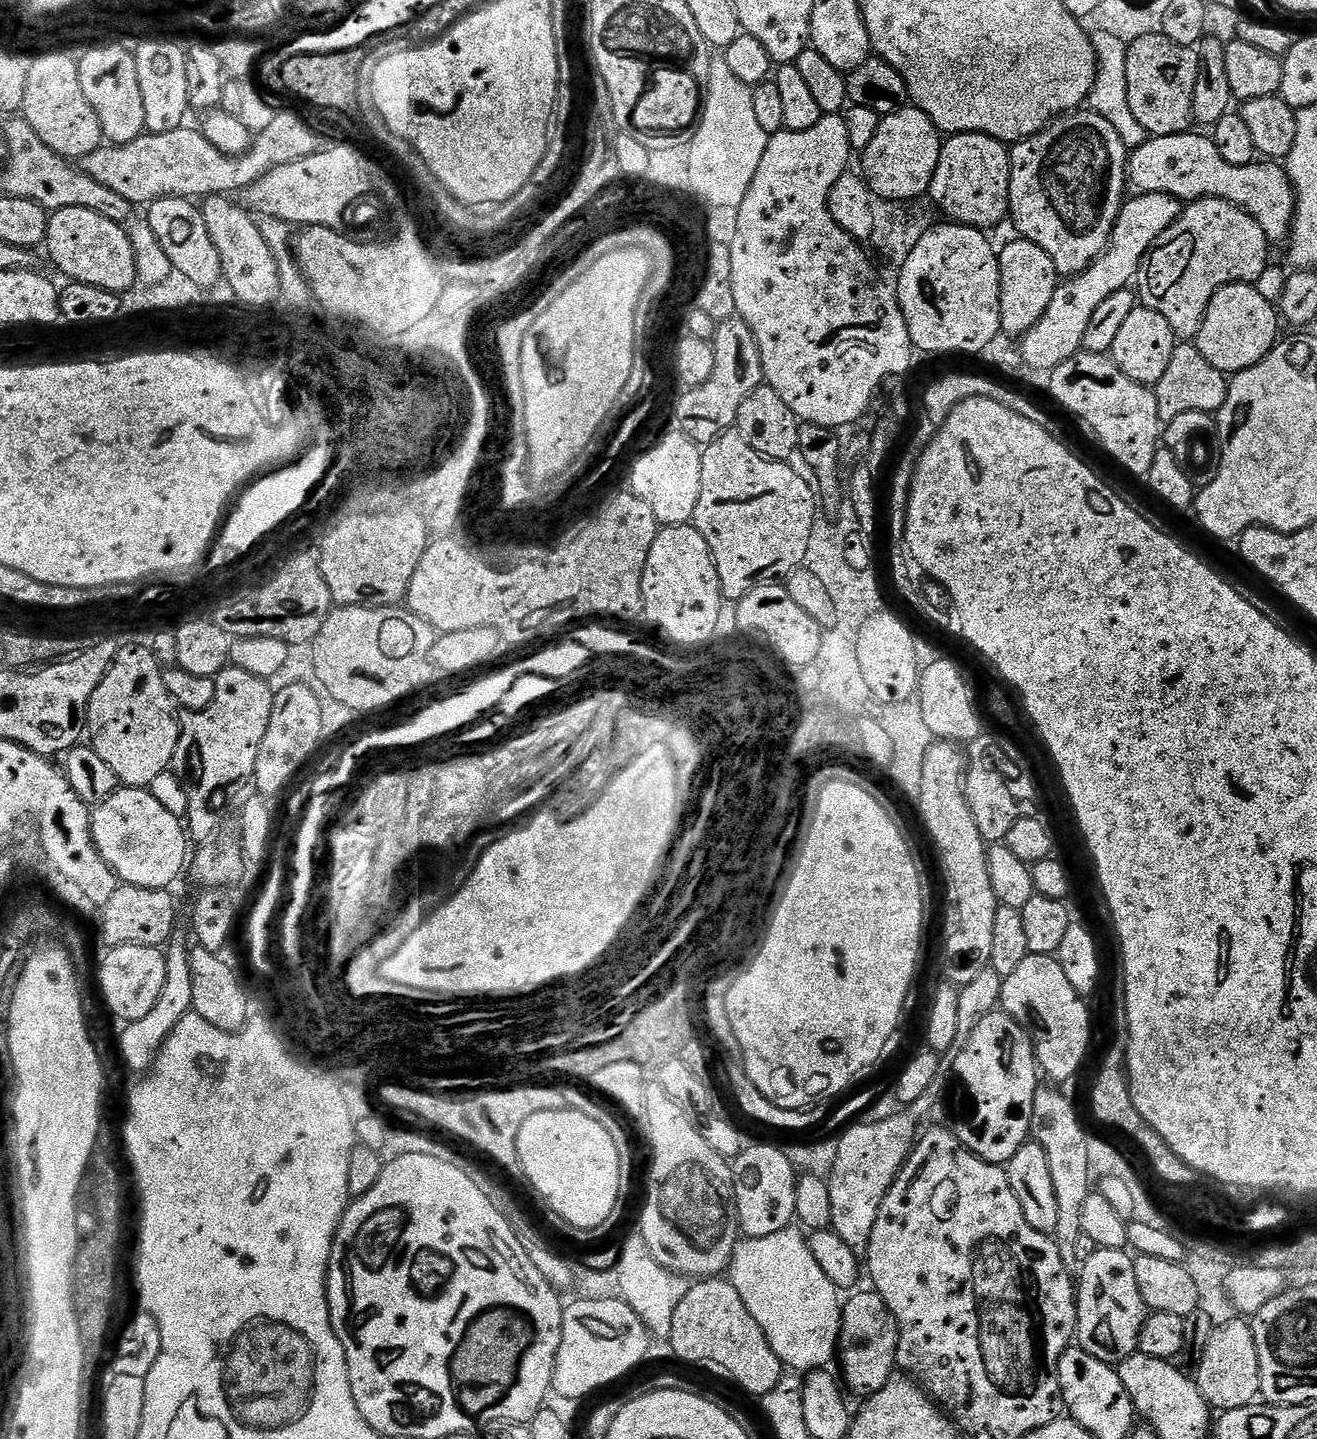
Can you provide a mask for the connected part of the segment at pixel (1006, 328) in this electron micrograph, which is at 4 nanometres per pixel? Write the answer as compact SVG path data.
M1023 238L1015 239L1010 241L1004 249L1001 247L998 252L1000 257L1000 326L1005 337L1008 335L1022 338L1039 322L1042 314L1046 314L1058 287L1058 273L1050 254L1046 254L1042 246Z

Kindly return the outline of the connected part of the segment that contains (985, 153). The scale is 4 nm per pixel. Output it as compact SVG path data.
M958 132L941 143L938 170L934 170L928 196L949 221L967 224L970 228L989 230L1010 216L1010 170L1012 157L1009 145L977 132Z

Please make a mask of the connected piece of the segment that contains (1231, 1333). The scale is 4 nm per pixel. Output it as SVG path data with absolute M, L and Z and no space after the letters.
M1244 1318L1221 1323L1212 1332L1202 1354L1202 1362L1194 1370L1194 1379L1209 1409L1229 1412L1257 1403L1260 1396L1260 1363L1258 1346L1254 1346L1251 1323Z

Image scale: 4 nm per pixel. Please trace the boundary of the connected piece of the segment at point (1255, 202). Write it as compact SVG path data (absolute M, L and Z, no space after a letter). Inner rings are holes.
M1196 130L1169 136L1154 136L1145 140L1142 146L1131 149L1128 158L1128 188L1137 196L1146 194L1170 194L1176 200L1188 202L1213 196L1219 200L1228 200L1234 206L1246 210L1258 226L1266 234L1269 242L1287 241L1292 230L1292 219L1296 213L1296 192L1287 171L1276 162L1253 162L1246 166L1230 166L1222 154L1218 154L1218 146L1214 146L1211 135L1199 136Z

